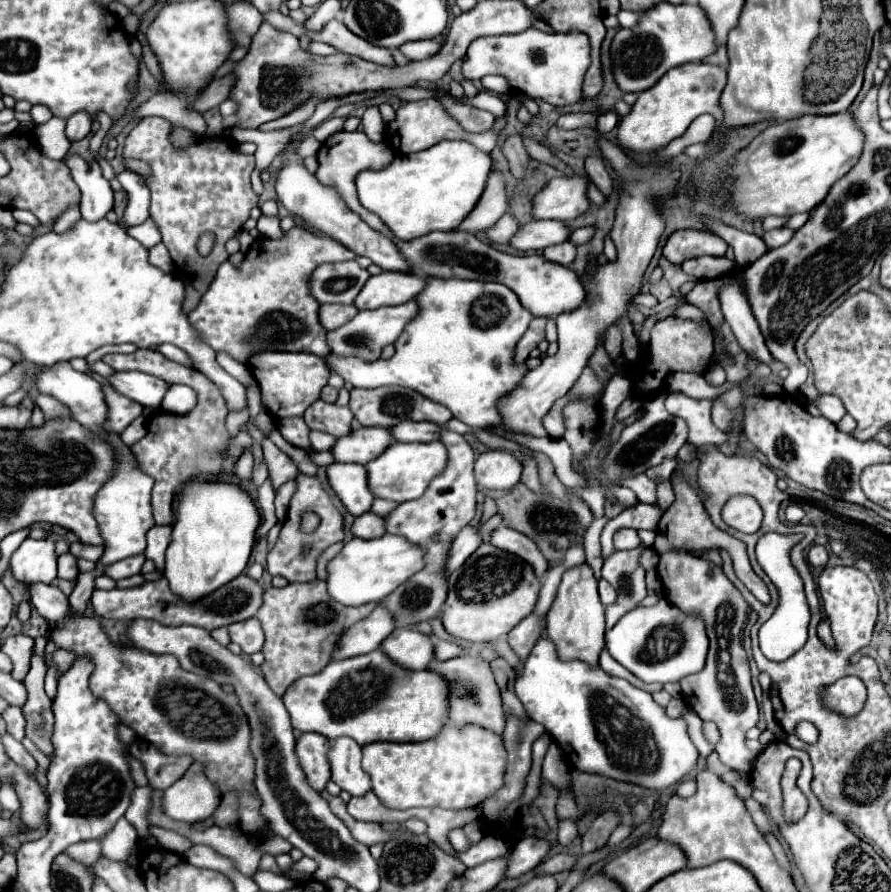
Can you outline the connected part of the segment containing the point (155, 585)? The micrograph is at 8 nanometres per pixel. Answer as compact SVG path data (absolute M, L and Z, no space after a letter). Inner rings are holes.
M241 573L233 581L215 589L213 593L197 599L195 603L187 603L177 593L173 593L169 589L167 579L161 577L157 581L145 581L143 585L129 587L129 589L111 589L111 591L95 589L91 603L95 607L97 617L125 619L125 621L153 619L153 621L159 621L161 625L195 625L195 627L213 631L213 629L227 627L231 623L247 621L255 617L257 609L263 605L263 587L259 581L251 579L247 573Z

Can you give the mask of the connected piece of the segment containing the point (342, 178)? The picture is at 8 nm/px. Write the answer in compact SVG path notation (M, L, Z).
M339 131L339 133L331 135L331 137L321 145L321 149L319 149L319 153L317 153L319 167L317 167L317 171L315 171L315 177L317 177L317 181L319 181L321 185L333 187L333 189L341 195L341 199L345 201L345 205L347 205L353 213L357 213L369 227L373 227L373 229L377 229L377 231L381 231L381 233L385 233L385 235L391 237L389 229L385 229L385 225L381 223L381 219L361 207L361 203L359 203L359 199L357 199L357 191L355 191L355 175L357 175L357 171L361 171L361 169L365 169L365 167L381 169L381 167L389 165L389 161L393 161L393 157L395 157L393 151L389 151L385 143L371 143L363 131L353 131L353 133Z

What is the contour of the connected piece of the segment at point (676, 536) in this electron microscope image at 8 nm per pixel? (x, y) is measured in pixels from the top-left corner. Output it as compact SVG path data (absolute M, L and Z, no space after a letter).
M673 473L673 489L675 489L675 501L673 505L663 513L661 521L659 521L659 529L657 529L657 539L655 539L655 549L657 553L663 553L665 549L687 549L687 551L707 551L707 549L725 549L729 551L733 567L735 567L735 574L743 583L745 587L761 601L767 603L767 587L765 583L753 573L753 569L747 554L747 547L743 541L731 537L729 533L721 531L719 527L713 525L711 517L707 515L701 497L697 495L695 489L691 489L687 485L687 481L683 479L681 473Z

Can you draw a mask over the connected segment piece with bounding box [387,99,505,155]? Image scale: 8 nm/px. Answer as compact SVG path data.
M421 99L421 101L411 101L411 103L403 103L397 111L397 117L393 123L387 125L387 143L395 149L401 151L405 155L409 153L417 153L423 149L429 149L441 141L467 141L471 145L475 145L479 151L489 153L495 145L497 145L497 137L501 133L501 129L505 127L505 117L497 119L497 129L493 129L493 133L481 133L481 135L471 135L467 131L461 129L461 125L449 117L445 113L445 109L441 107L441 103L437 99Z

